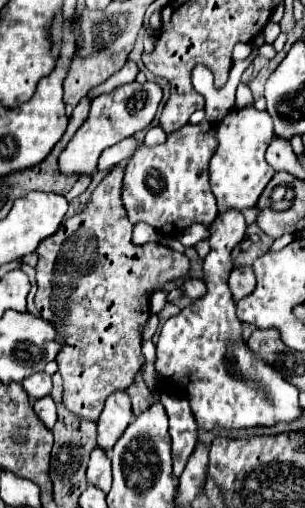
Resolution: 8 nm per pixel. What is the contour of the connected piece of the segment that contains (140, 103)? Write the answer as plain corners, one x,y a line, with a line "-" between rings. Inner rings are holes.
132,82
116,88
114,92
96,96
90,104
88,118
60,154
60,172
64,176
76,176
76,178
92,176
96,172
102,150
114,146
116,142
128,138
130,134
144,130
152,122
160,100
162,100
162,88
156,82
148,82
148,84

